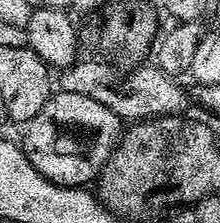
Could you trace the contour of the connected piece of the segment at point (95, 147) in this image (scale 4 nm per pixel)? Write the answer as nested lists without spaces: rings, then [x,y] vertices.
[[[57,90],[50,95],[47,106],[43,106],[43,110],[39,110],[39,114],[35,114],[35,118],[31,118],[28,124],[24,125],[25,157],[29,159],[31,166],[35,166],[35,170],[39,170],[39,174],[43,174],[43,178],[51,182],[72,188],[89,186],[98,179],[105,163],[111,158],[117,145],[121,143],[123,135],[121,126],[123,126],[123,120],[103,102],[97,102],[95,98],[89,98],[86,94],[65,93]]]

